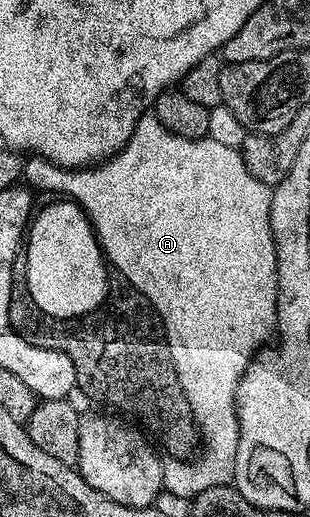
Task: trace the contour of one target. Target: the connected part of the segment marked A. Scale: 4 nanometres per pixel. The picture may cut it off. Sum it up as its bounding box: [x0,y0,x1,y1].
[21,112,279,500]

